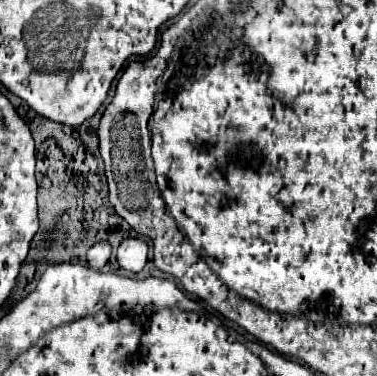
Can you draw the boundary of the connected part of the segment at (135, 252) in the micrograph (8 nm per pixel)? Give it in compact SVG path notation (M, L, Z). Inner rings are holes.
M124 239L118 247L118 265L130 273L140 273L148 261L148 245L142 239Z

